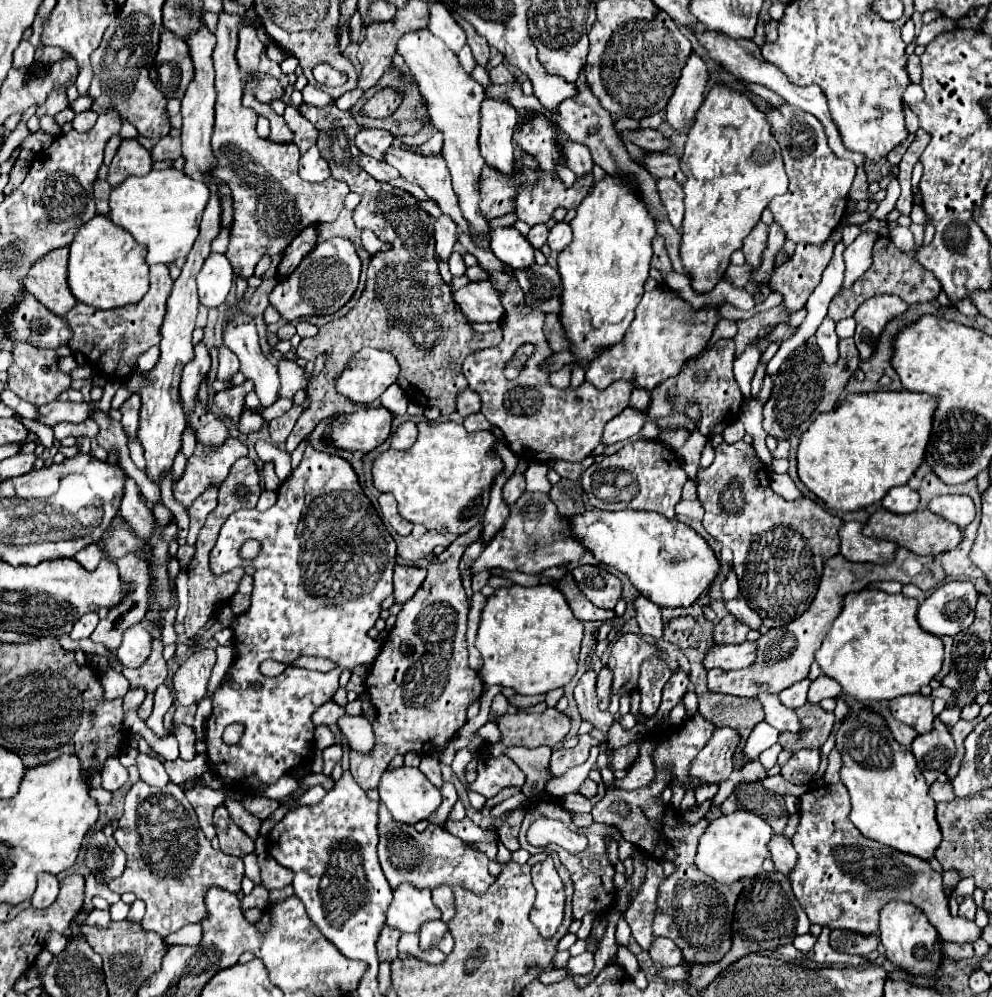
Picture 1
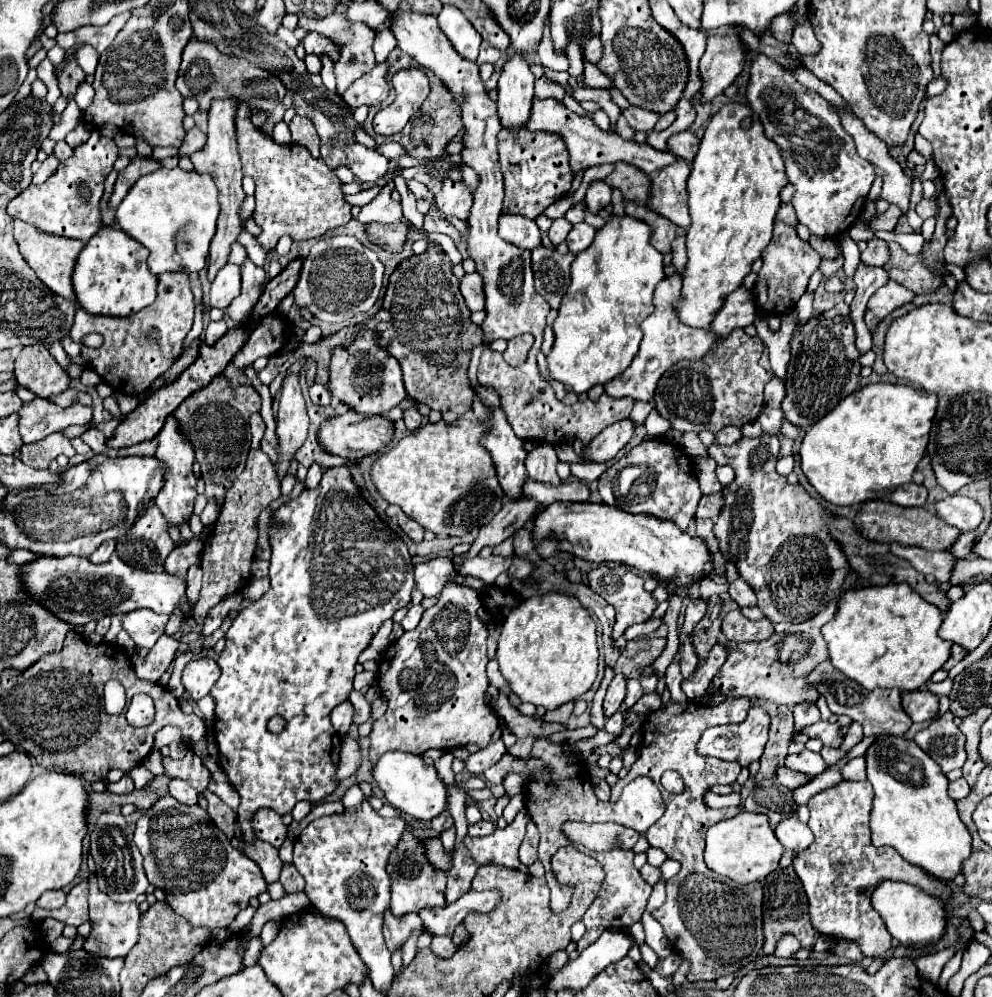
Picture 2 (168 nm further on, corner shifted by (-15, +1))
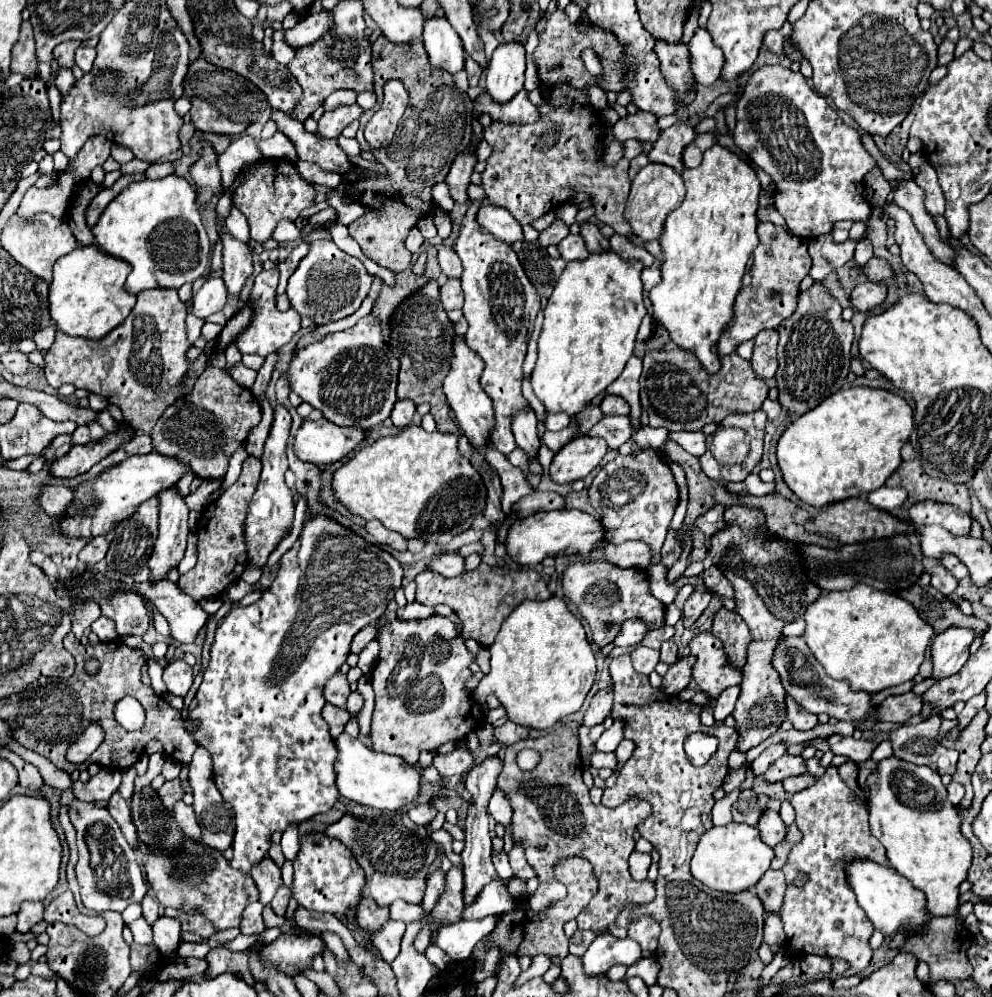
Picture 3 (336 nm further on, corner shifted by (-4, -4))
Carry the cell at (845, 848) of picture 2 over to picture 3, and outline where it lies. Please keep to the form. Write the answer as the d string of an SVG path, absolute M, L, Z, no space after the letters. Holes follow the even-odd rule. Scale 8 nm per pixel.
M827 766L827 772L813 784L813 788L801 790L789 798L797 814L797 828L803 838L797 842L783 866L787 892L781 908L781 918L787 934L787 950L797 952L789 956L815 954L825 958L837 958L849 962L855 972L863 972L873 956L869 938L873 934L873 922L869 922L863 908L857 904L855 892L845 880L845 870L841 860L849 858L869 858L879 864L887 864L885 848L869 832L869 812L861 804L849 800L849 790L841 784L837 768ZM797 872L809 876L803 888L797 888L793 882Z

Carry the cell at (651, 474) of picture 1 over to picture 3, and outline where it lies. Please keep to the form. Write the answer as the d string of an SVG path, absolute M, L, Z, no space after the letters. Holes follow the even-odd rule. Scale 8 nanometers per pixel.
M641 452L639 458L617 456L609 464L605 464L605 468L601 468L597 478L593 480L593 486L589 488L589 496L591 496L589 498L591 506L597 510L601 518L605 542L621 544L627 540L643 540L653 548L653 564L661 562L659 550L665 542L667 528L677 508L679 494L669 466L661 460L657 452ZM613 492L615 492L615 500L625 500L625 502L611 502L613 498L607 496L611 496Z

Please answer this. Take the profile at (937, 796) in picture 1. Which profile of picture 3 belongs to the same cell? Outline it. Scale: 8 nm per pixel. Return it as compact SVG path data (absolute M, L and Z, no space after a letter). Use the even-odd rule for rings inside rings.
M951 782L951 784L947 786L947 792L949 792L949 800L951 800L955 806L959 806L959 802L961 802L963 796L965 796L965 788L963 788L963 784L959 784L959 782Z

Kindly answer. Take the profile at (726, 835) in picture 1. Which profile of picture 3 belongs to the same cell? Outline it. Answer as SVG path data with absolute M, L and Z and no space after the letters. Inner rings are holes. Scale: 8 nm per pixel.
M729 822L727 826L713 826L701 836L691 860L691 874L711 890L737 894L753 888L761 880L761 876L769 870L773 856L773 848L763 844L755 826Z

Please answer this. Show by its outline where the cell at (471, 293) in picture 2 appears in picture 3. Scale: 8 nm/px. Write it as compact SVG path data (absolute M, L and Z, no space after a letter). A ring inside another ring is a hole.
M449 278L445 286L441 288L441 304L445 310L455 310L463 306L463 290L461 290L461 280Z

